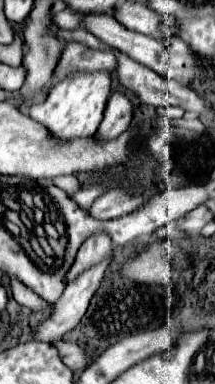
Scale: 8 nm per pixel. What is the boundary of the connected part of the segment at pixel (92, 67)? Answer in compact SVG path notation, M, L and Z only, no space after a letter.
M67 43L59 67L55 67L51 87L63 79L63 75L71 75L71 71L115 71L115 65L117 61L111 51L91 51L81 43Z

